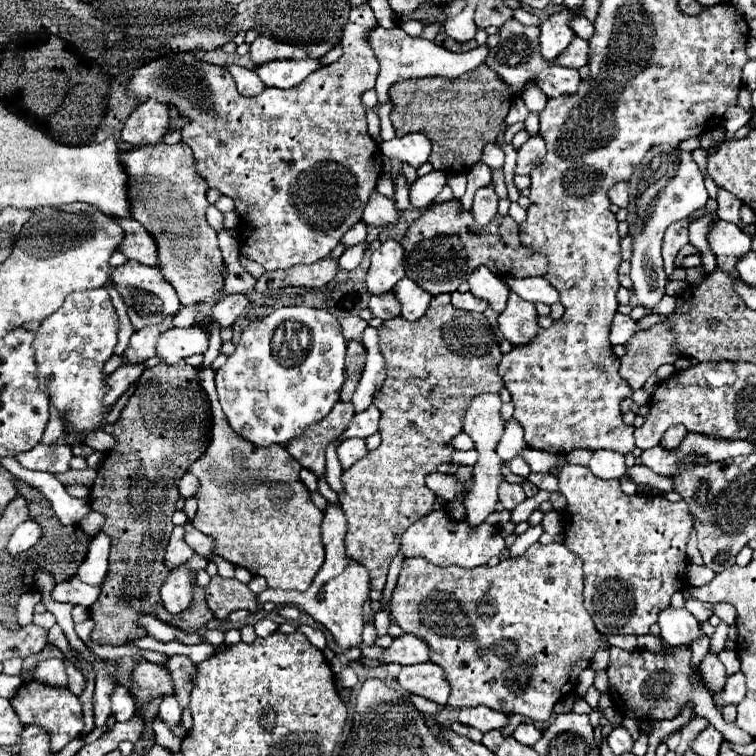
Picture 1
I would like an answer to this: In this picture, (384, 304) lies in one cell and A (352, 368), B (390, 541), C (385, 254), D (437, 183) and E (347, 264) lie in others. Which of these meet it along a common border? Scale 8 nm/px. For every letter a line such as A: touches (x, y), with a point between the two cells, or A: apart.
A: apart
B: touches (391, 318)
C: touches (382, 292)
D: apart
E: apart

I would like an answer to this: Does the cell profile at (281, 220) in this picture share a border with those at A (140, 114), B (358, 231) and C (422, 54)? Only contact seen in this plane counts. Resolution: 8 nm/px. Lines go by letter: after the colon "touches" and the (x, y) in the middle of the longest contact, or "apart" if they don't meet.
A: touches (156, 100)
B: touches (347, 230)
C: touches (374, 55)

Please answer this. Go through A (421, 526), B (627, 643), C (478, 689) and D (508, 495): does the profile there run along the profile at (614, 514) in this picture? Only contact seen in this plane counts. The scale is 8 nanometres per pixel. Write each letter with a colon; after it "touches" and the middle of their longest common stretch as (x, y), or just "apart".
A: apart
B: touches (620, 633)
C: touches (583, 586)
D: apart

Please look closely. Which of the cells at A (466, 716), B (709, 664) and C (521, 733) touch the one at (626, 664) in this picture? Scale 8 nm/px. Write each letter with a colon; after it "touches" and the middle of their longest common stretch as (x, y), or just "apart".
A: apart
B: touches (704, 682)
C: apart

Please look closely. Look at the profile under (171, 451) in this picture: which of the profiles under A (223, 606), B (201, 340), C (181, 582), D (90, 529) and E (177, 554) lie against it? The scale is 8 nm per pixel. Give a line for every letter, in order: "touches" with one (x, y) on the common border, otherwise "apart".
A: touches (207, 603)
B: touches (173, 363)
C: touches (163, 603)
D: touches (100, 514)
E: touches (166, 550)

